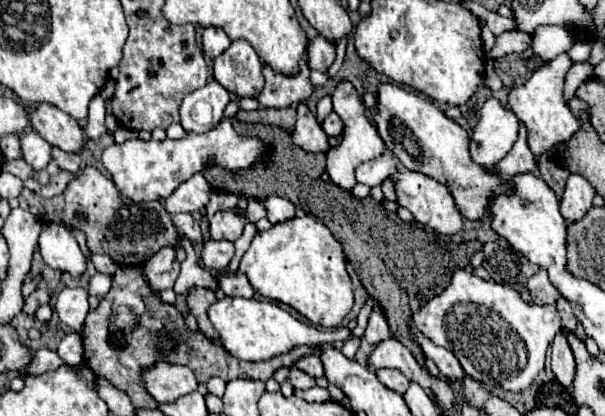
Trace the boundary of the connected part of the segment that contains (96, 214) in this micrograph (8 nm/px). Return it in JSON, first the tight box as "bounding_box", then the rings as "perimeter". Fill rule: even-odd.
{"bounding_box":[21,167,177,267],"perimeter":[[[85,167],[77,177],[73,177],[67,189],[53,199],[35,199],[35,193],[21,193],[21,201],[37,207],[37,215],[41,221],[59,221],[65,227],[79,229],[87,235],[91,253],[107,253],[117,265],[135,265],[141,267],[159,247],[177,245],[177,231],[171,223],[169,213],[161,205],[161,201],[151,203],[135,203],[125,199],[101,171],[95,167]],[[105,185],[105,187],[95,187]],[[63,197],[63,203],[61,203]]]}

